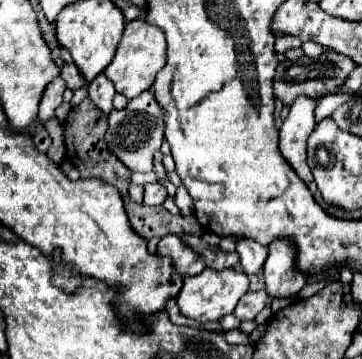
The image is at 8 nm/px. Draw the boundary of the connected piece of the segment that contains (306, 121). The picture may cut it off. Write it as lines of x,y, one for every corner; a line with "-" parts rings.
298,97
280,129
280,153
306,185
314,181
306,163
306,141
314,131
314,107
316,99

